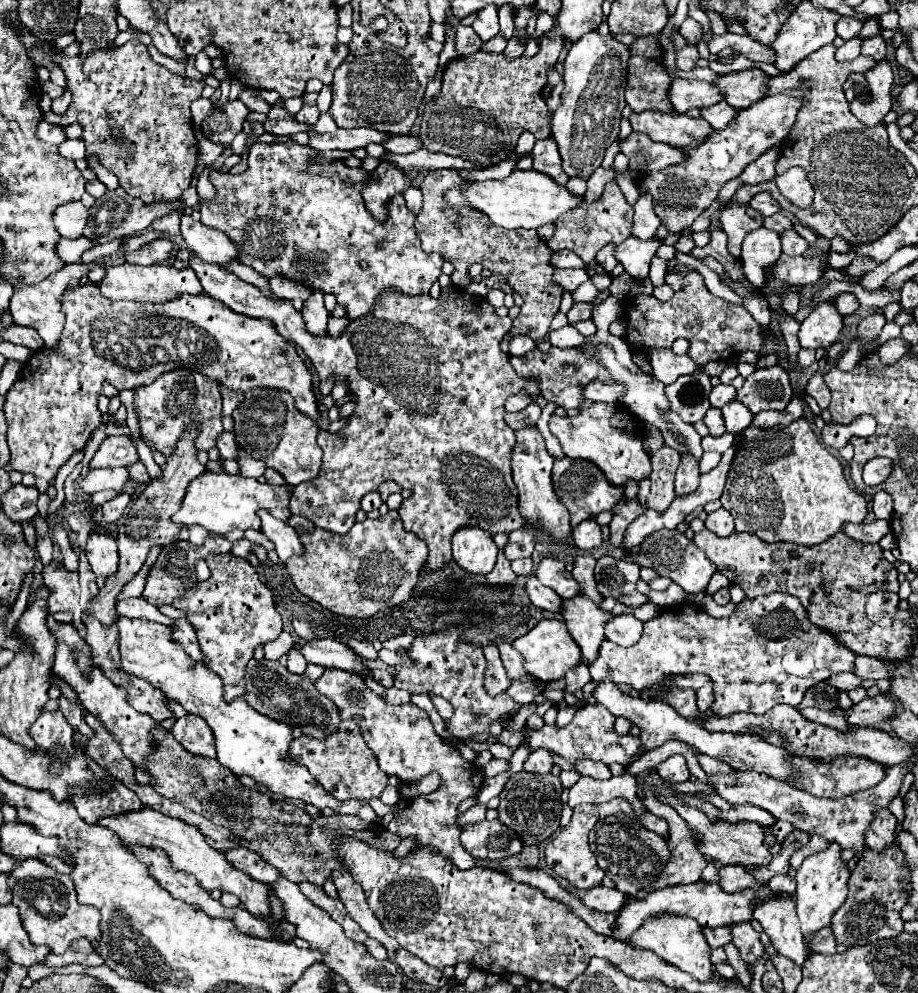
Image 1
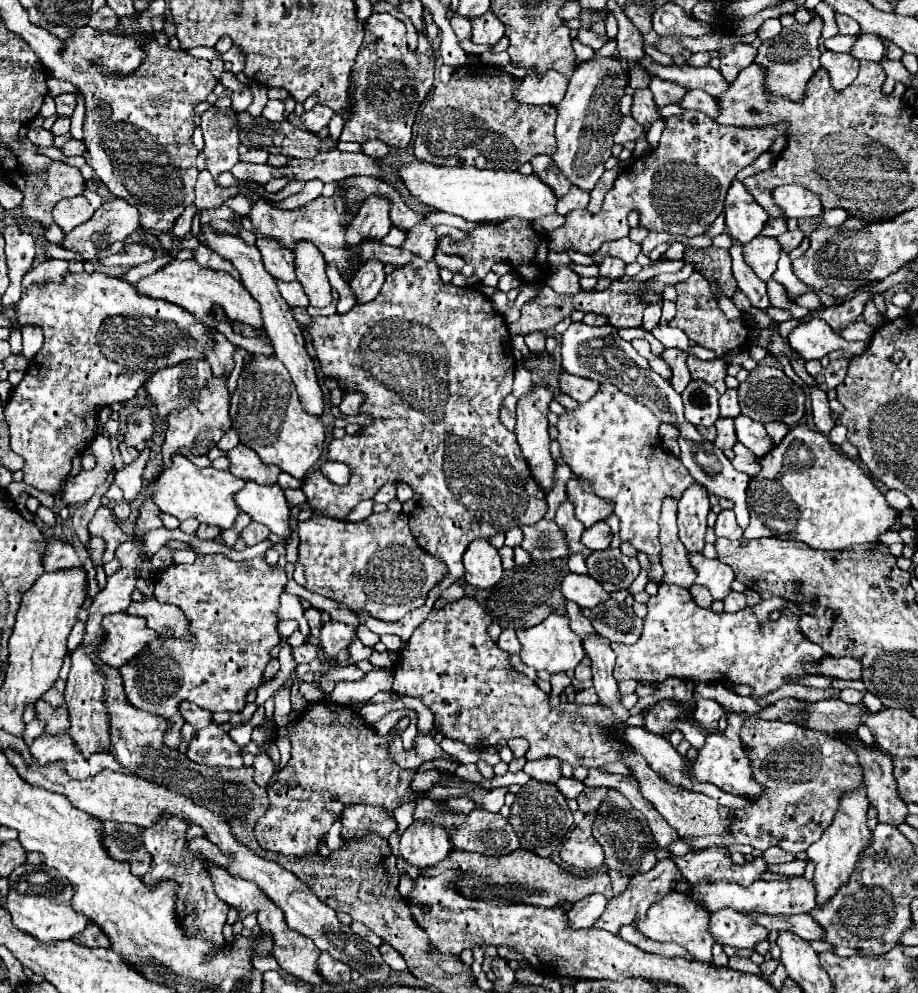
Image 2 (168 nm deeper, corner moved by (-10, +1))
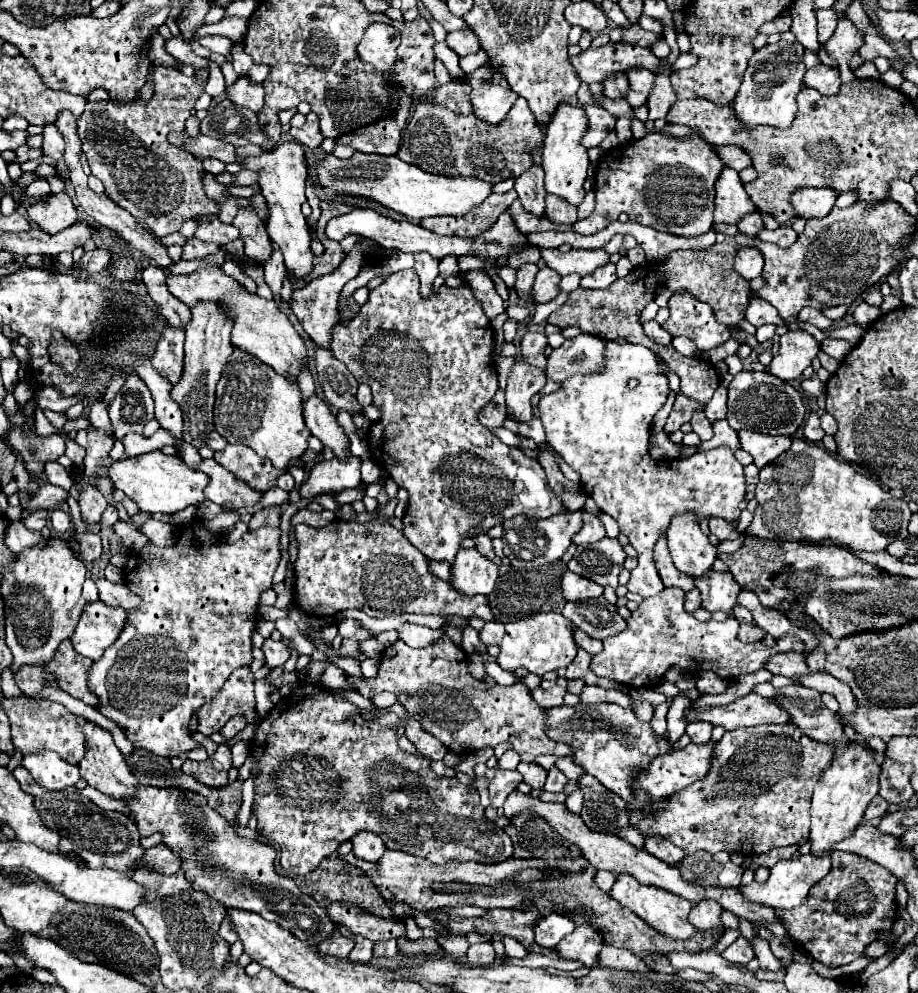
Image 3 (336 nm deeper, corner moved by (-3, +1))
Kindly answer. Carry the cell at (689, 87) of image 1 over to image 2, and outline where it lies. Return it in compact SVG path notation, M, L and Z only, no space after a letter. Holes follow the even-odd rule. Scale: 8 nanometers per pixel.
M659 77L651 79L649 89L653 91L655 103L659 107L671 105L671 103L679 103L679 97L683 97L683 93L689 91L689 89L683 89L681 85L675 85L673 81L665 81L665 79L659 79Z

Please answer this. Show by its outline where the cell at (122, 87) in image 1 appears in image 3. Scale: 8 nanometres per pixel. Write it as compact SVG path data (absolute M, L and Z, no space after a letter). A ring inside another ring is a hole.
M152 67L152 79L154 97L150 101L86 103L78 119L78 135L90 171L104 183L106 195L134 219L144 221L156 237L164 237L180 231L182 223L188 219L218 215L220 207L204 193L204 167L200 161L168 145L168 133L184 131L184 121L202 95L202 85L196 77L186 77L174 67Z

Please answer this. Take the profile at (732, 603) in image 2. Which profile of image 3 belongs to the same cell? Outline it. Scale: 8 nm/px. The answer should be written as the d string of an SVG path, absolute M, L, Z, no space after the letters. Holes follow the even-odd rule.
M736 605L734 611L732 611L732 615L740 621L740 629L738 629L738 637L740 637L740 641L744 641L744 643L752 643L752 641L762 641L762 639L766 637L766 633L754 623L752 613L750 613L748 609Z

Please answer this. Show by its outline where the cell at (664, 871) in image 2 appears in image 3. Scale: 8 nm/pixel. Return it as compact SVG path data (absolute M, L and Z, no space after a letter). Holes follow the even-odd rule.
M590 925L576 927L568 937L564 937L564 941L560 941L560 945L556 945L556 953L560 953L562 959L580 963L594 963L600 949L602 949L602 937Z

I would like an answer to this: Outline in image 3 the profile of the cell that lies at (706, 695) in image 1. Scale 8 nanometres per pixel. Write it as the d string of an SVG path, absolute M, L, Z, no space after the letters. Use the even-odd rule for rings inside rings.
M696 721L696 723L688 723L686 733L690 735L692 743L696 745L704 745L710 741L710 733L712 733L712 725L704 723L704 721Z

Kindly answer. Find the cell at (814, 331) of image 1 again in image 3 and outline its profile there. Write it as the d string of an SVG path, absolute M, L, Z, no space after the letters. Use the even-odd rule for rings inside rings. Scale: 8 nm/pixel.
M788 331L780 337L780 349L774 353L772 363L764 371L772 373L776 379L794 381L812 363L818 351L820 347L812 335L804 331Z

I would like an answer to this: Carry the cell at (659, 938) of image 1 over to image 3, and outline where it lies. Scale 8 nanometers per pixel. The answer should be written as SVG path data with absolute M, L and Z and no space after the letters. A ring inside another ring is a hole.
M618 873L616 875L616 883L610 889L610 895L616 901L620 901L620 905L632 909L640 919L644 919L648 925L652 925L656 931L664 933L670 939L686 941L686 939L690 939L696 933L696 927L688 923L688 913L694 907L694 903L688 903L688 899L676 897L674 893L668 893L666 889L656 889L652 885L642 885L632 875Z

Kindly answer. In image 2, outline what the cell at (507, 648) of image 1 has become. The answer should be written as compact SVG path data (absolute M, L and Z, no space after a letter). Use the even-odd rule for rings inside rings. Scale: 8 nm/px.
M503 629L497 645L499 645L503 651L515 653L515 655L519 655L519 649L521 649L519 639L517 639L517 635L515 635L515 629Z

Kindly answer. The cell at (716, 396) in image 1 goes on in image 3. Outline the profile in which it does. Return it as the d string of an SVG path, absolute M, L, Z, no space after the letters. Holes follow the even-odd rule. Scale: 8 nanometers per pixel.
M718 387L714 397L708 401L706 409L704 409L708 421L718 421L726 417L726 387Z

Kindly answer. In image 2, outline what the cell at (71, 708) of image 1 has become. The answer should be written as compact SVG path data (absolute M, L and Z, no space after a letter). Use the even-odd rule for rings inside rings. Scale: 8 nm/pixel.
M55 681L55 687L53 689L49 689L45 695L43 695L43 699L47 701L47 703L51 703L51 705L55 705L55 707L59 707L59 705L63 705L63 701L65 701L65 697L63 697L63 693L65 693L65 681Z

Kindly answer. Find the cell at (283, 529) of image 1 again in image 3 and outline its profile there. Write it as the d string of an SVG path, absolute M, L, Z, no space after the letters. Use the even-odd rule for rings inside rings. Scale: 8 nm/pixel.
M202 459L196 471L202 471L208 475L208 489L204 489L206 499L222 505L222 503L234 503L236 507L246 507L258 503L262 497L254 489L250 489L244 481L238 481L232 473L226 473L222 465L216 465L214 459Z

